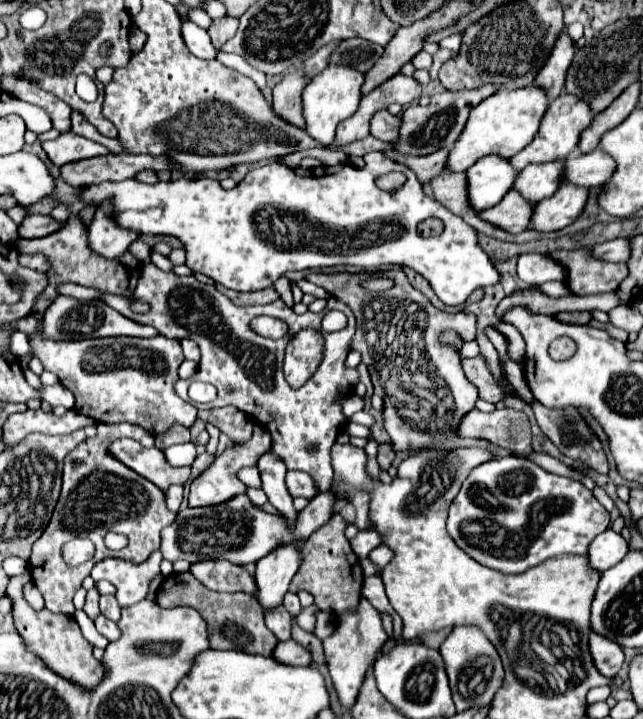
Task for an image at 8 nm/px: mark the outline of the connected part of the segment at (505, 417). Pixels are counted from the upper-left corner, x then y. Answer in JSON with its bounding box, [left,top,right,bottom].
[456,408,532,456]

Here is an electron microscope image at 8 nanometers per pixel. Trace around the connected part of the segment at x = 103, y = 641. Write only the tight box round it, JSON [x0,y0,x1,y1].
[73,610,109,649]

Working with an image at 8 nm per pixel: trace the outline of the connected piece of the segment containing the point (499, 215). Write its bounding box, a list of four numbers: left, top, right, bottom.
[480,190,534,234]

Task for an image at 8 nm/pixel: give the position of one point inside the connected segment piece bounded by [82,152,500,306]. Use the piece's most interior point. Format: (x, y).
(278, 219)

